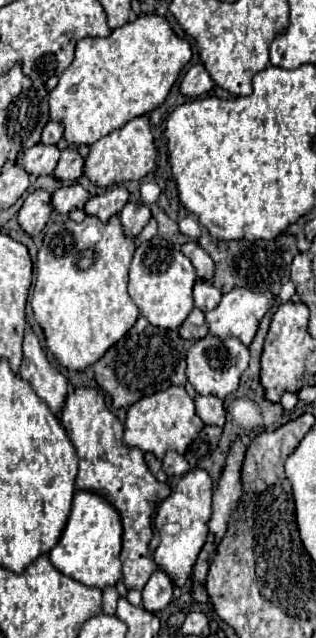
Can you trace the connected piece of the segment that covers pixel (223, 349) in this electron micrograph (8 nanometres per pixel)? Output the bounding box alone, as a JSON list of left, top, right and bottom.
[187,335,251,399]

